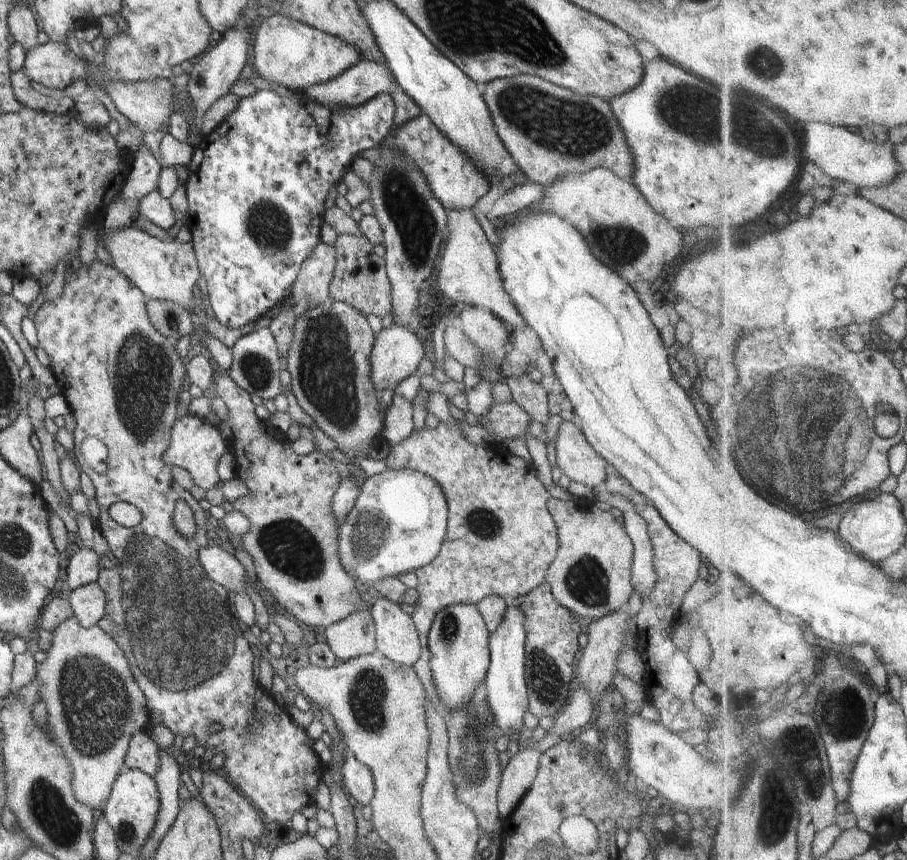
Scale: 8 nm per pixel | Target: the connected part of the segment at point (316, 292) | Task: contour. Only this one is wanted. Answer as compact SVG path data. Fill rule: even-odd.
M318 243L314 252L301 264L300 272L291 288L292 299L296 302L306 300L308 308L328 302L335 264L334 247Z

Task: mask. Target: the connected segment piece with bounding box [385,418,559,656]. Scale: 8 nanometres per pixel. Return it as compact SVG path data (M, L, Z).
M453 418L452 423L440 423L435 429L424 428L419 431L413 430L410 433L410 436L403 438L398 444L390 446L389 454L385 458L387 470L414 469L415 471L429 476L439 487L441 487L447 502L447 531L439 555L430 564L415 570L415 575L418 579L418 586L416 589L420 596L418 596L417 603L414 605L415 612L411 614L411 617L414 626L416 627L420 644L423 648L423 655L425 656L429 654L429 646L427 643L428 633L430 632L437 612L444 610L450 605L457 605L458 603L462 603L463 605L477 605L483 598L492 595L499 596L508 602L521 600L524 595L527 595L531 590L539 587L545 581L547 570L555 559L559 547L558 531L555 528L555 520L547 507L548 499L551 496L547 491L547 488L540 482L540 479L536 478L536 474L532 474L532 472L520 474L518 470L514 470L514 466L504 464L504 460L507 458L504 458L504 451L506 449L503 445L492 444L491 447L487 448L476 448L475 446L472 446L472 444L462 436L462 433L457 426L457 422L458 420Z

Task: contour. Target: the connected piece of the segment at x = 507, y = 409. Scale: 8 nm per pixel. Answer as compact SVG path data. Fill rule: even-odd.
M513 400L506 404L494 403L483 416L479 425L489 429L500 441L526 437L530 415Z

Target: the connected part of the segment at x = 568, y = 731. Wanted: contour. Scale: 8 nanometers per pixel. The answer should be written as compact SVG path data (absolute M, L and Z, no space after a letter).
M579 685L564 710L555 716L555 723L548 733L560 735L562 740L582 730L582 726L592 718L594 712L592 699L590 691L584 685Z

